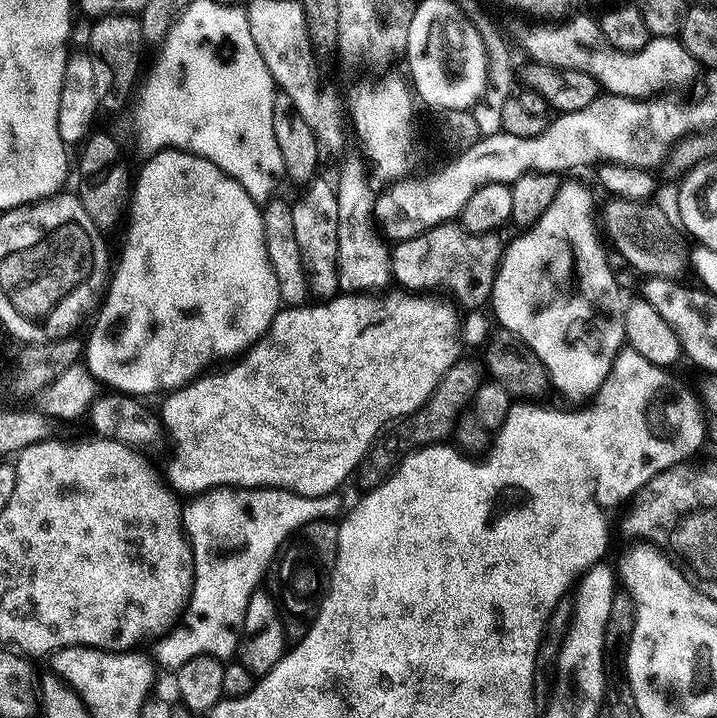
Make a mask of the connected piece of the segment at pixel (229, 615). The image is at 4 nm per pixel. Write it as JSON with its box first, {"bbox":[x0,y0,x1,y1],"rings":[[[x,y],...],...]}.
{"bbox":[155,486,341,666],"rings":[[[239,486],[210,488],[206,492],[193,495],[189,499],[192,501],[189,504],[185,503],[182,508],[184,531],[188,533],[188,540],[192,543],[194,558],[192,596],[175,627],[155,641],[155,663],[160,666],[163,664],[179,666],[190,662],[190,658],[195,656],[235,657],[244,631],[246,606],[250,606],[250,598],[263,585],[269,566],[277,559],[276,551],[283,546],[284,539],[291,532],[299,533],[304,525],[315,520],[332,520],[339,517],[341,512],[338,497],[336,492],[328,492],[324,496],[303,496],[287,492],[285,488]]]}

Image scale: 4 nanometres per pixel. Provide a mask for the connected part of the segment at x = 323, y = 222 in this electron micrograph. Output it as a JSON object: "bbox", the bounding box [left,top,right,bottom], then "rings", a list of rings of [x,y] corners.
{"bbox":[291,178,340,301],"rings":[[[317,178],[303,189],[297,200],[291,201],[294,214],[294,234],[302,254],[302,266],[308,276],[308,291],[321,301],[331,300],[340,292],[338,282],[338,210],[340,197],[328,180]]]}

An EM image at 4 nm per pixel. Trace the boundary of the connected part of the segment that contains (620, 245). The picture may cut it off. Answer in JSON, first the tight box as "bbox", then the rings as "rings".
{"bbox":[602,198,690,280],"rings":[[[612,198],[612,199],[609,199],[608,201],[610,201],[610,202],[609,202],[609,204],[606,205],[605,208],[604,208],[604,216],[603,216],[603,212],[602,212],[602,226],[603,226],[603,229],[604,229],[604,226],[605,226],[605,228],[608,230],[608,236],[609,236],[609,238],[612,239],[612,244],[613,244],[613,246],[616,247],[616,252],[617,252],[617,254],[620,255],[621,258],[624,259],[625,262],[628,263],[629,266],[632,267],[634,271],[636,271],[636,272],[641,272],[641,274],[642,274],[641,277],[644,277],[644,278],[651,278],[651,277],[657,276],[658,278],[662,278],[663,280],[680,280],[681,277],[683,277],[683,275],[682,275],[683,272],[684,272],[684,271],[686,271],[686,272],[689,271],[689,268],[690,268],[690,265],[689,265],[689,253],[690,253],[689,245],[687,245],[687,246],[684,245],[685,237],[684,237],[683,235],[681,235],[681,233],[678,231],[677,225],[674,223],[674,220],[673,220],[673,224],[674,224],[674,225],[672,225],[672,220],[671,220],[671,218],[668,217],[667,214],[664,213],[663,210],[660,209],[658,205],[656,205],[656,202],[628,201],[628,200],[621,200],[621,199],[617,199],[617,198]]]}

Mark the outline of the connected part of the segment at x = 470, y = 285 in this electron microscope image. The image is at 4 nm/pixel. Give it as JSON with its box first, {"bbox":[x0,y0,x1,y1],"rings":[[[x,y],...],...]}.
{"bbox":[391,222,506,309],"rings":[[[449,222],[434,226],[409,240],[401,240],[391,249],[392,275],[395,283],[400,283],[397,285],[401,289],[413,294],[419,293],[421,290],[440,290],[436,288],[448,287],[453,292],[451,295],[461,305],[465,304],[465,309],[483,309],[491,301],[494,278],[496,271],[500,269],[500,257],[504,255],[506,247],[505,241],[503,239],[500,241],[500,238],[494,232],[483,232],[479,236],[473,232],[467,232],[458,222]]]}

